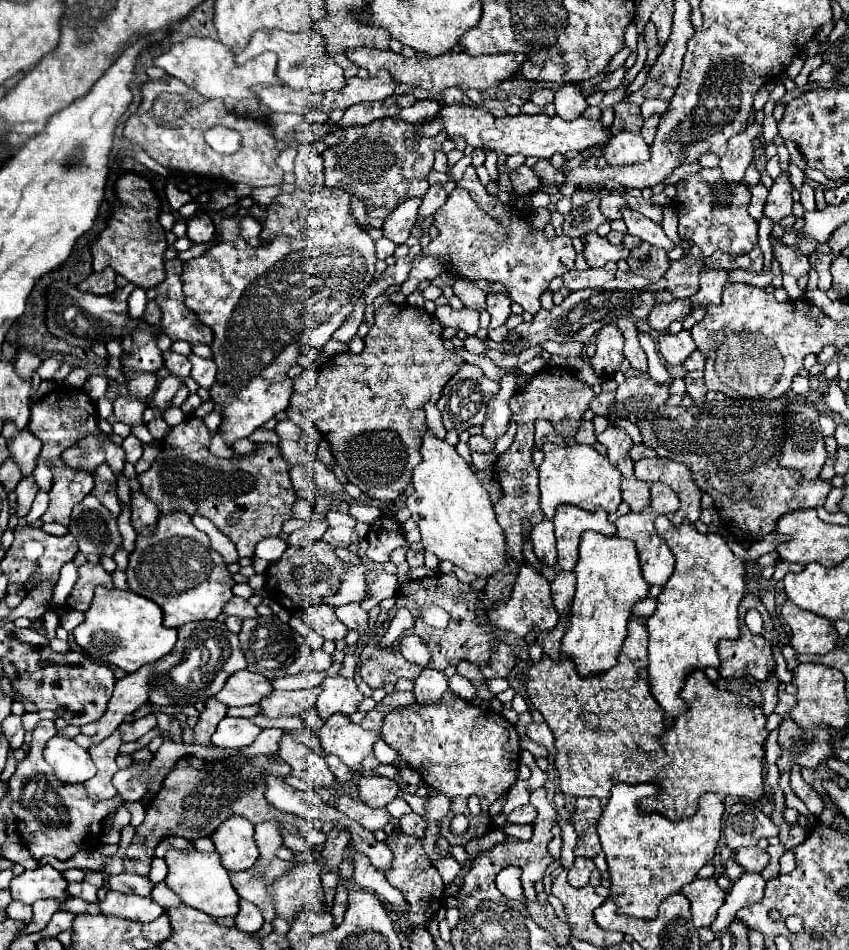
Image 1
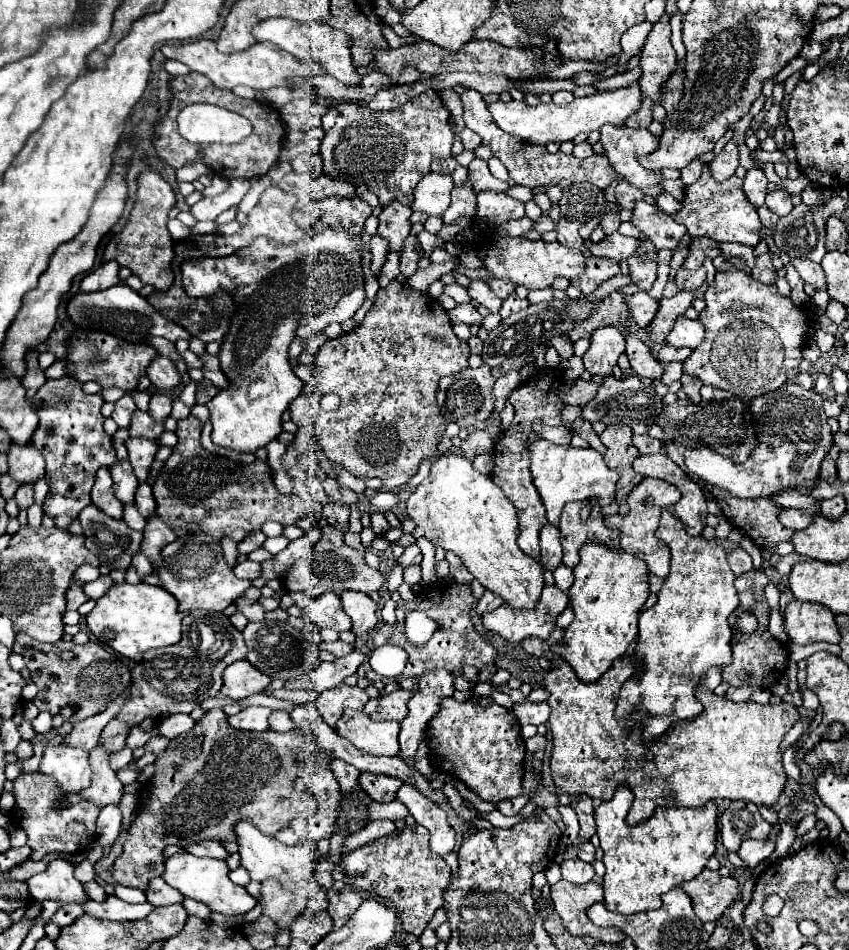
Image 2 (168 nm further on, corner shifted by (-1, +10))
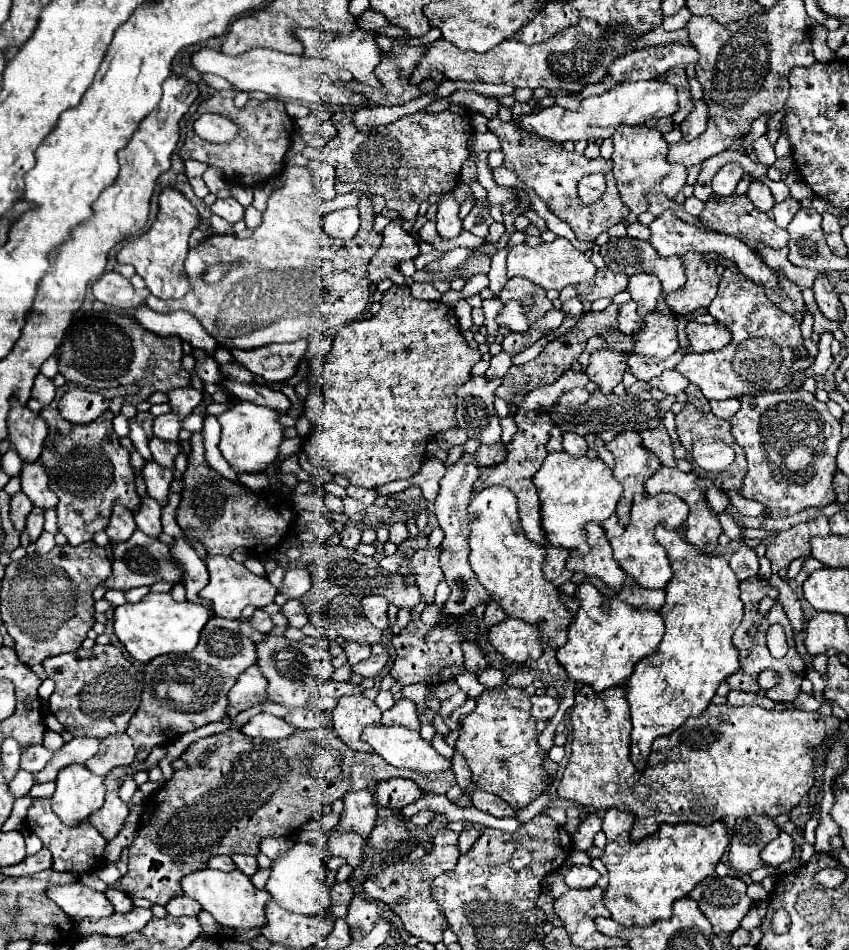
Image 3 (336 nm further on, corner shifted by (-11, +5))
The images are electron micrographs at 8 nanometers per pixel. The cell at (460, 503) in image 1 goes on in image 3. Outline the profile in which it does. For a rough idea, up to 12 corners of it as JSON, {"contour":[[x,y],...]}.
{"contour":[[515,495],[469,503],[469,563],[509,617],[565,645],[573,613],[543,577]]}

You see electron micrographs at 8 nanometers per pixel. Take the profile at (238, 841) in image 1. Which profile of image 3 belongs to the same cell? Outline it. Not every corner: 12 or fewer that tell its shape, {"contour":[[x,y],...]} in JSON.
{"contour":[[295,843],[271,865],[283,909],[331,915],[323,851]]}

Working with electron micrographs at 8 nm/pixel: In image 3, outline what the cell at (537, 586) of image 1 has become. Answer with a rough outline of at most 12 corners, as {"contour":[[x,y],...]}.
{"contour":[[521,619],[489,629],[489,641],[507,661],[543,653],[541,633]]}

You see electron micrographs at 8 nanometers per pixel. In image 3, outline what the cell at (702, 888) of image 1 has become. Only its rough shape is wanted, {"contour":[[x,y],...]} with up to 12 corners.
{"contour":[[707,877],[689,897],[713,925],[733,933],[751,909],[739,877]]}

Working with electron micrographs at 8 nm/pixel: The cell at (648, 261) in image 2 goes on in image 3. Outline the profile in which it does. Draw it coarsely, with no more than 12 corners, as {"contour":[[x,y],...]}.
{"contour":[[647,273],[629,277],[631,299],[643,319],[655,311],[661,281]]}

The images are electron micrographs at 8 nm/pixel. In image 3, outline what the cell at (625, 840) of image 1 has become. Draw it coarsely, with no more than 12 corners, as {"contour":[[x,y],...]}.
{"contour":[[633,815],[603,817],[603,903],[625,927],[671,917],[715,871],[721,821],[629,839]]}

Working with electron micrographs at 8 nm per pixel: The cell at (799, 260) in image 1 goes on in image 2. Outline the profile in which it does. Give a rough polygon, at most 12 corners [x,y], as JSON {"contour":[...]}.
{"contour":[[791,258],[805,284],[825,288],[823,268],[805,258]]}

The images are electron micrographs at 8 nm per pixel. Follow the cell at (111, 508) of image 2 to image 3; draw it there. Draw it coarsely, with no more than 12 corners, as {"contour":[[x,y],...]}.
{"contour":[[115,507],[105,533],[111,543],[123,543],[137,525],[133,513]]}

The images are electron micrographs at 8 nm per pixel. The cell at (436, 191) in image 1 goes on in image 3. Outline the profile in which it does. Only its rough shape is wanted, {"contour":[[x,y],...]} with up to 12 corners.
{"contour":[[447,193],[437,211],[437,233],[453,239],[461,233],[459,203]]}

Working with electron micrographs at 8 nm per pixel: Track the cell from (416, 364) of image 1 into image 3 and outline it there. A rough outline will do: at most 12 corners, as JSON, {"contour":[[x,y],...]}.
{"contour":[[393,285],[335,327],[312,465],[421,469],[481,361],[441,301]]}

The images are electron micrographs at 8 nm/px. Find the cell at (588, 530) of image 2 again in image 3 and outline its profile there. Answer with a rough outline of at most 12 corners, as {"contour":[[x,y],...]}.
{"contour":[[599,523],[585,525],[589,553],[571,555],[573,573],[621,591],[627,575]]}

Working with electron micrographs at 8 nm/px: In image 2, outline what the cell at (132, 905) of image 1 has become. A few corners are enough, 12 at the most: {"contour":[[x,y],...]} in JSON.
{"contour":[[117,896],[87,900],[85,912],[107,920],[141,920],[153,912],[149,902],[129,904]]}

